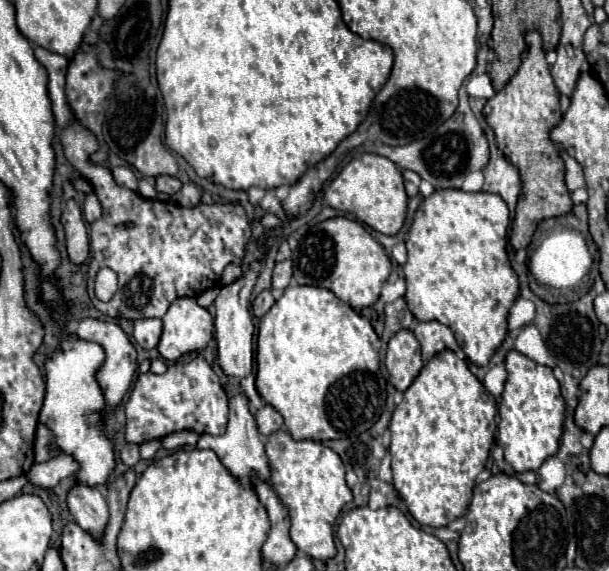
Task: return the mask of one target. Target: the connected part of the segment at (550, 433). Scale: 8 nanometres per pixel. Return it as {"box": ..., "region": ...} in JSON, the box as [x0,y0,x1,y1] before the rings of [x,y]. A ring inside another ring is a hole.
{"box":[497,351,565,473],"region":[[[509,351],[505,357],[505,367],[507,367],[507,381],[505,381],[505,391],[501,395],[501,405],[499,405],[499,433],[497,433],[497,443],[505,451],[505,461],[513,465],[517,473],[527,473],[527,471],[537,471],[541,463],[555,455],[559,449],[559,439],[563,435],[563,415],[565,415],[565,399],[561,397],[561,385],[553,375],[551,367],[539,365],[519,351]]]}

